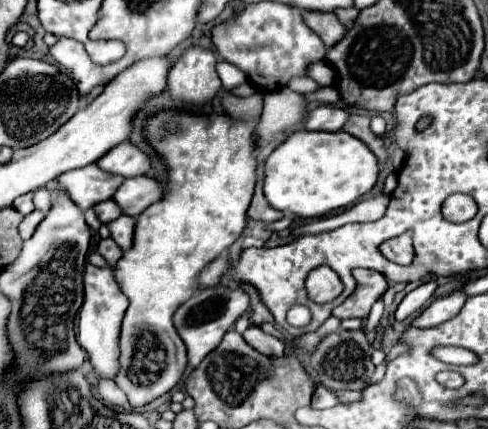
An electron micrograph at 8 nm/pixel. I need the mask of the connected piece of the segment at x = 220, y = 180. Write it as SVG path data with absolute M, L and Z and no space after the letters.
M163 111L147 121L145 137L159 151L169 169L169 193L137 217L133 245L123 251L115 265L115 279L131 301L119 335L121 355L115 383L127 393L133 407L151 403L153 399L171 391L183 377L188 358L186 346L173 325L173 313L199 289L197 275L201 269L219 257L229 245L233 245L245 229L245 213L257 181L253 143L249 143L253 125L257 123L233 121L229 115L199 117L181 111Z

